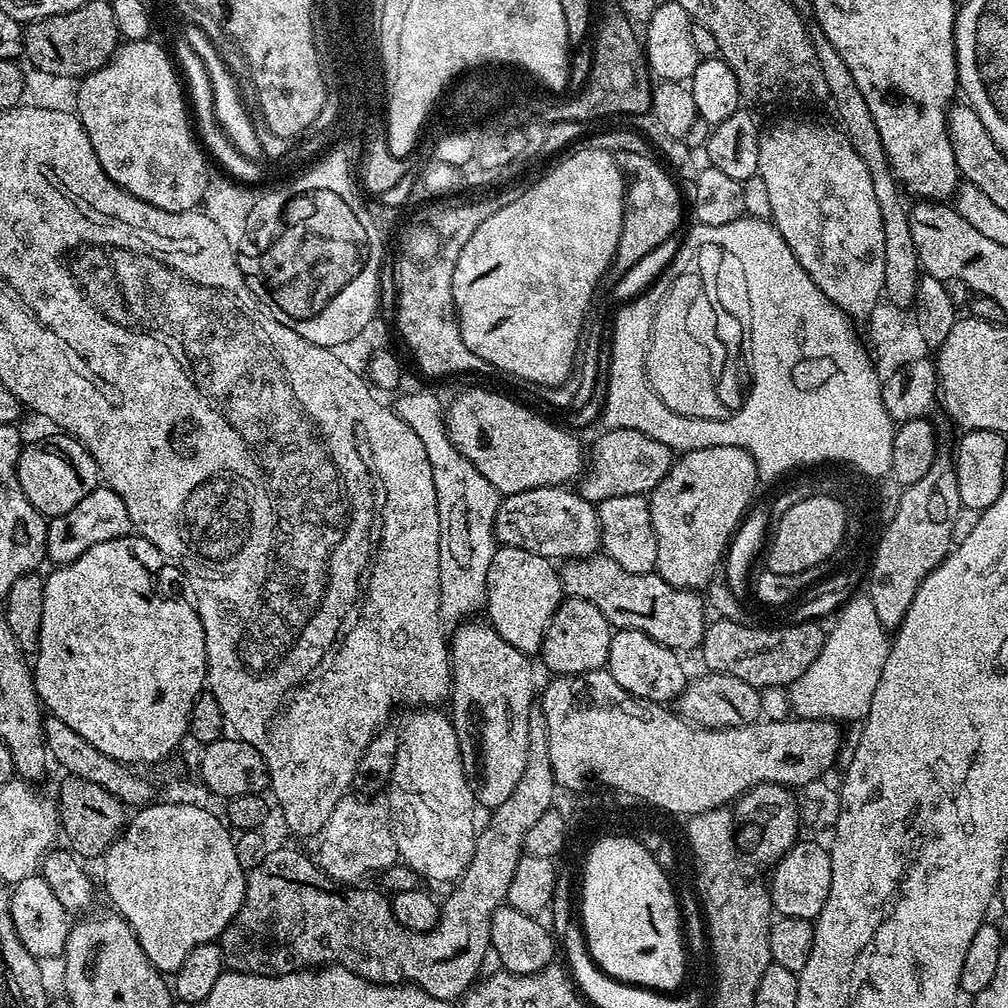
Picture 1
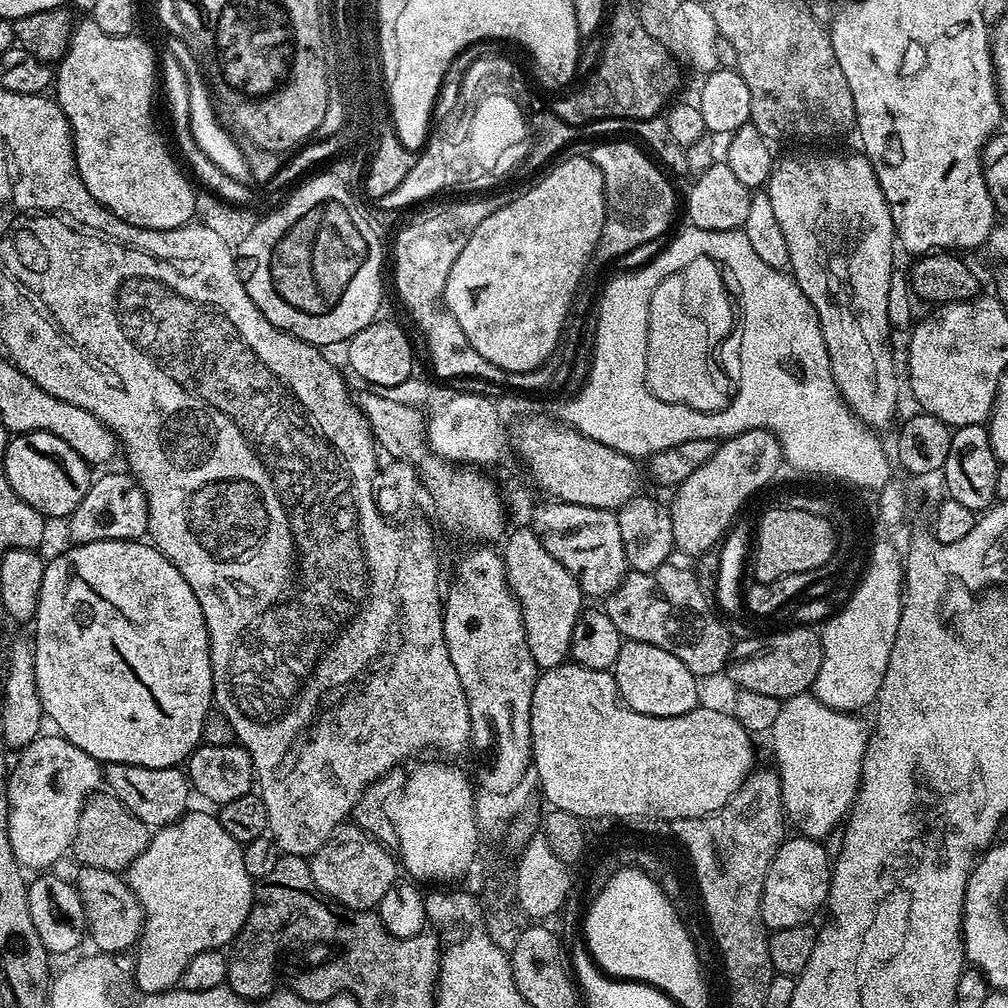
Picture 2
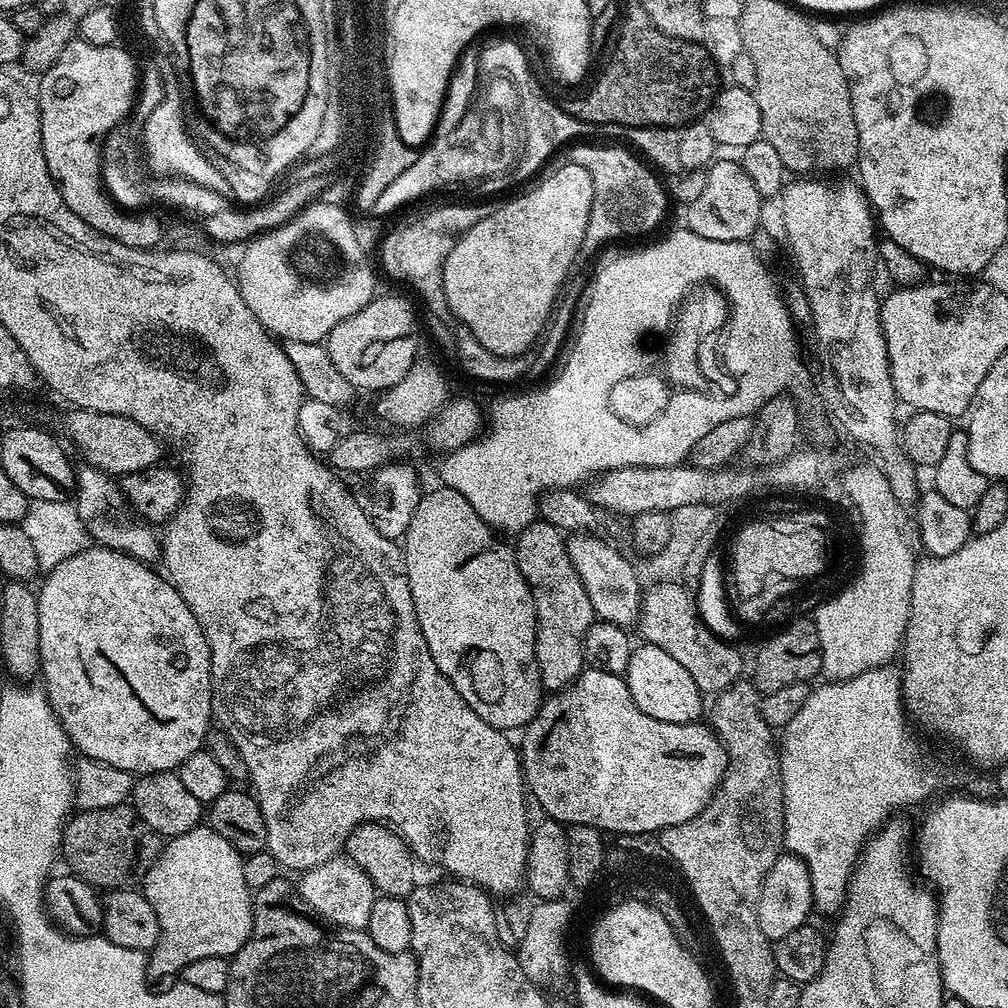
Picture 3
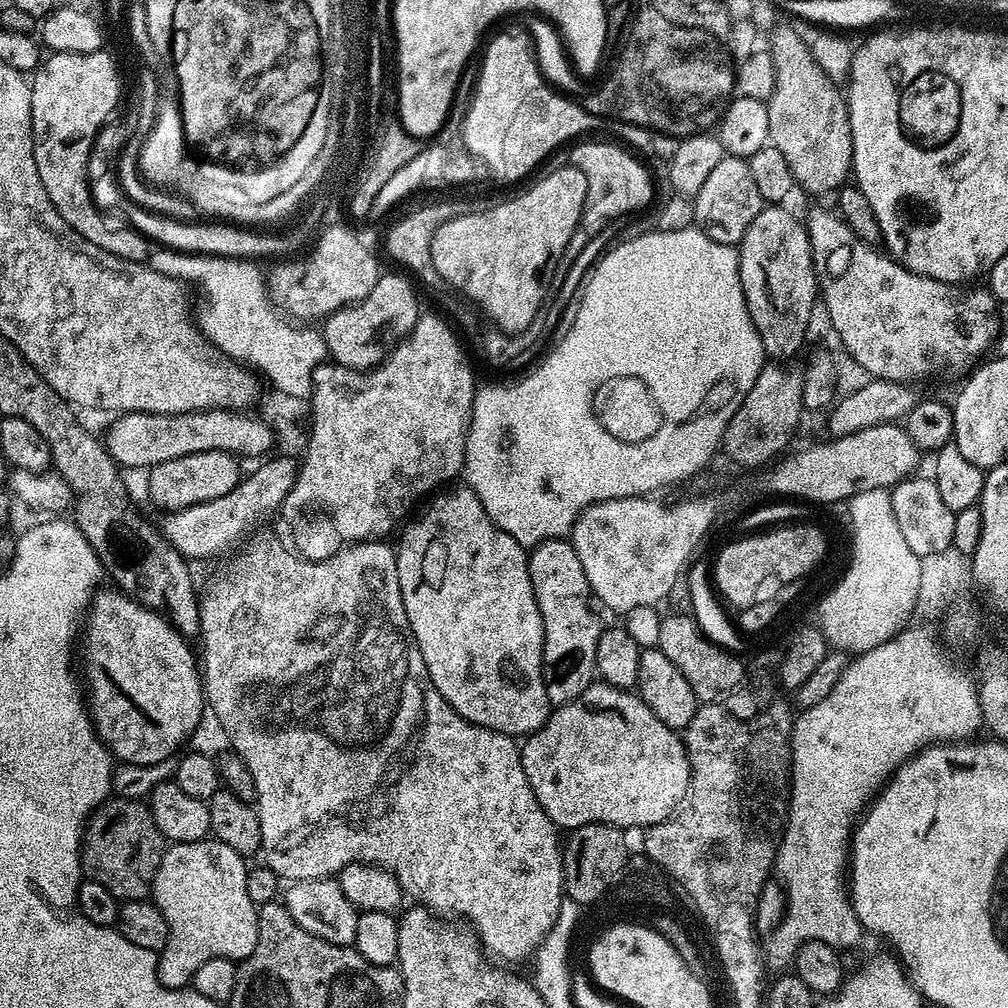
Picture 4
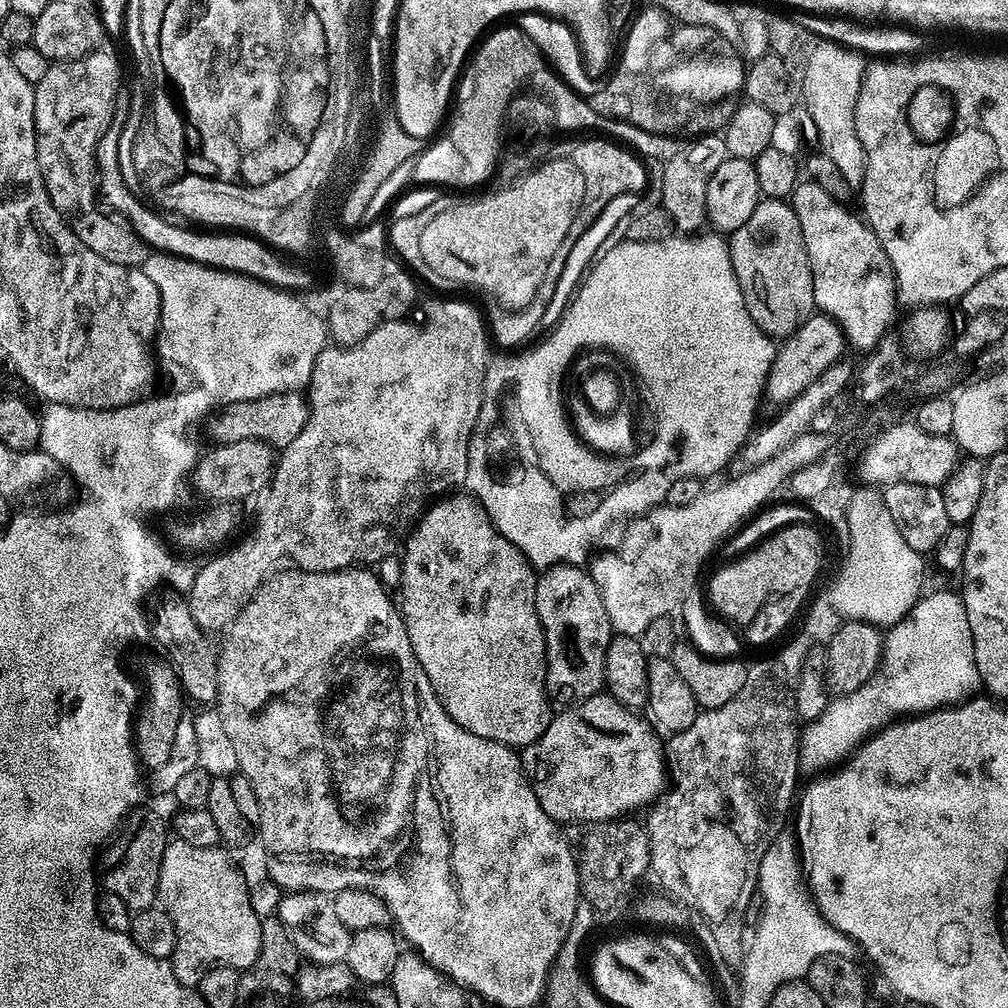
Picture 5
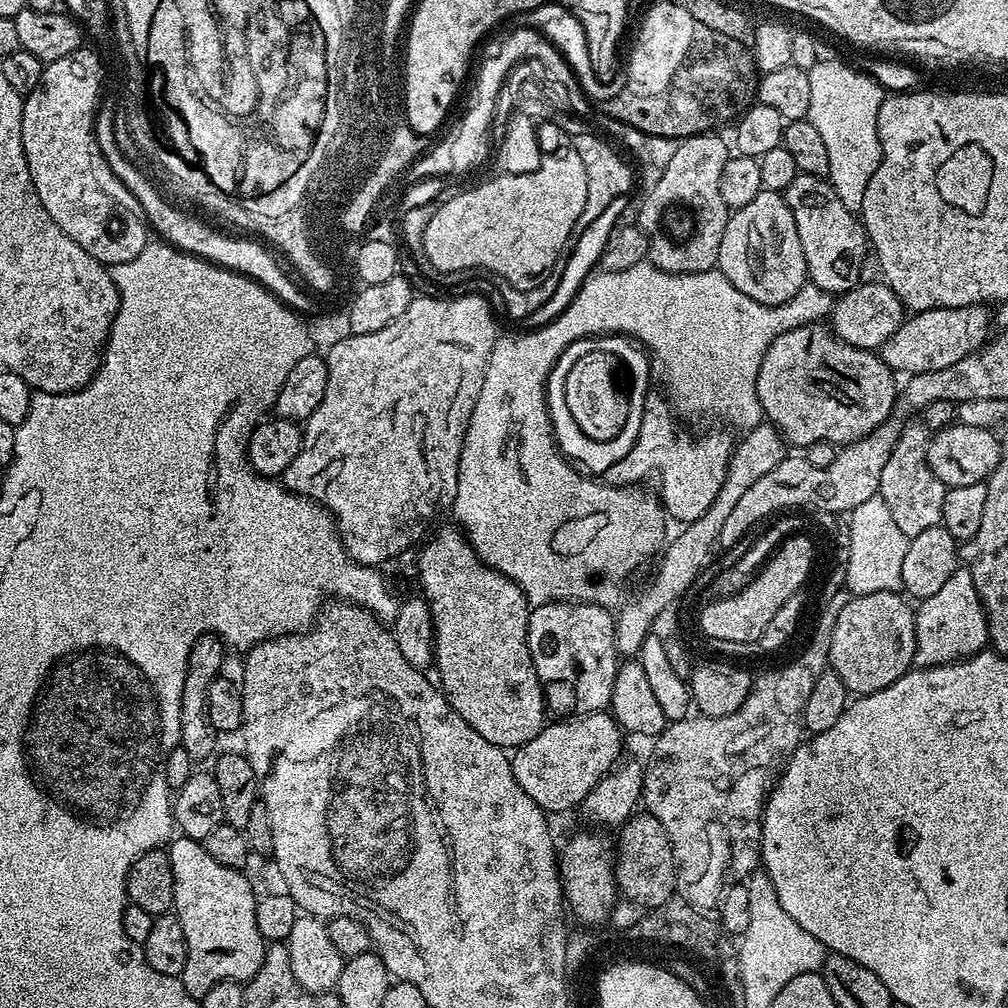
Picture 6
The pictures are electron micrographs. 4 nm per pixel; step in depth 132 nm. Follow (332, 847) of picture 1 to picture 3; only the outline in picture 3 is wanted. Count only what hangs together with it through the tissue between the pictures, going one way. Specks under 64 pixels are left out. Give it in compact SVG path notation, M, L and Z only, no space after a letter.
M347 855L330 857L326 862L322 862L322 866L314 866L309 872L303 873L299 880L299 899L301 896L321 921L337 928L367 929L370 910L374 906L378 893L370 878L366 878L366 870L362 870L362 866L348 859Z

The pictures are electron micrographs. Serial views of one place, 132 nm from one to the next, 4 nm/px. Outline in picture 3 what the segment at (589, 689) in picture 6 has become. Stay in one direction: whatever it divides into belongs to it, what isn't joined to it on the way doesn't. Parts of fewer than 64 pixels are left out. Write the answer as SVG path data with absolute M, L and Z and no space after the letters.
M541 518L533 520L530 526L526 526L515 537L514 551L518 570L522 570L530 586L536 607L536 665L540 671L540 687L549 693L559 692L566 685L573 684L586 667L584 639L586 630L590 630L594 622L590 599L587 598L586 587L575 572L570 554L567 553L565 533L550 522Z

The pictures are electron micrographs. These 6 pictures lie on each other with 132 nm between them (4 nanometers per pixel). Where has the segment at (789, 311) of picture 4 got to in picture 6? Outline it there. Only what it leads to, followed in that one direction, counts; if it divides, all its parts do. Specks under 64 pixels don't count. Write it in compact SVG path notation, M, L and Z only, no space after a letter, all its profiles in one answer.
M762 191L758 198L735 209L726 222L722 246L718 246L716 268L742 294L766 306L787 304L808 280L808 267L794 226L794 214L779 192Z

